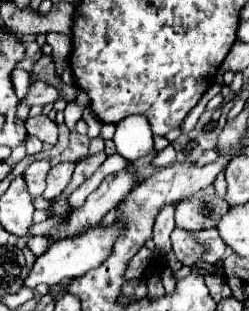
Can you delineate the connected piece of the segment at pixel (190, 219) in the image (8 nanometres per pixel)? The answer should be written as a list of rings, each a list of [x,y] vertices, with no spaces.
[[[211,199],[211,201],[183,201],[177,205],[175,221],[177,227],[187,231],[199,231],[207,227],[217,227],[219,219],[229,211],[229,203],[225,199]]]

